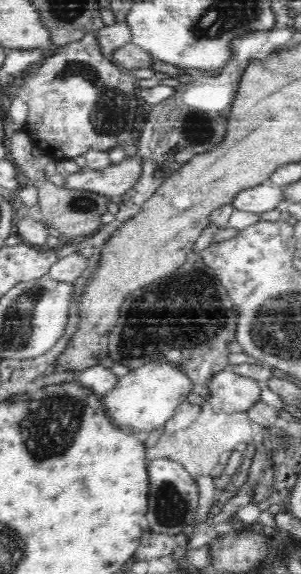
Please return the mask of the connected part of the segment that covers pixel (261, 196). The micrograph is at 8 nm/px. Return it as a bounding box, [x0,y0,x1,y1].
[232,182,285,213]

